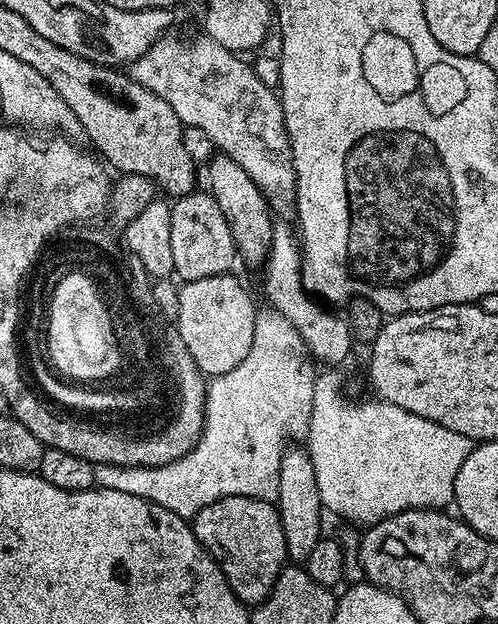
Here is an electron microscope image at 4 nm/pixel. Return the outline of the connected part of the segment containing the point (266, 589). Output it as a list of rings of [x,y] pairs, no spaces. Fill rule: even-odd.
[[[238,495],[216,499],[207,505],[207,509],[199,509],[191,526],[197,540],[229,578],[231,589],[240,603],[256,605],[269,596],[289,559],[281,513],[270,500]]]

